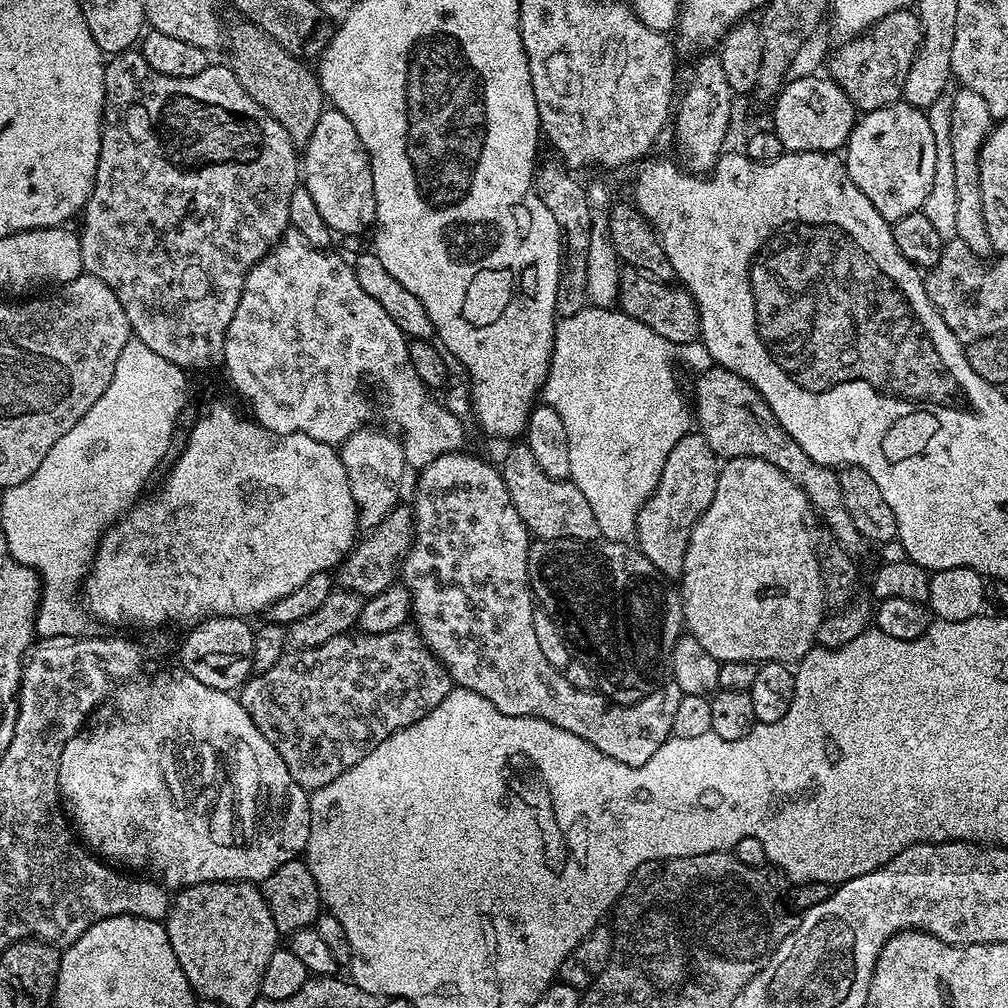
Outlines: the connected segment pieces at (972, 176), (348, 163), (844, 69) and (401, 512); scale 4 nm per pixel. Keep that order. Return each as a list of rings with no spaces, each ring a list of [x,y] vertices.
[[[963,86],[957,87],[957,89],[957,92],[954,93],[955,91],[953,91],[950,96],[950,103],[952,105],[950,110],[950,152],[952,154],[952,165],[954,166],[954,195],[958,198],[954,214],[955,239],[966,242],[966,246],[970,246],[970,250],[974,250],[976,256],[988,258],[993,255],[993,251],[990,234],[986,231],[986,220],[982,214],[982,194],[980,193],[980,183],[978,182],[978,162],[980,161],[982,146],[986,142],[988,135],[992,133],[994,117],[986,107],[986,102],[978,94],[974,94],[974,90]]]
[[[325,110],[318,118],[318,126],[314,126],[314,134],[310,134],[308,143],[302,148],[302,187],[310,194],[310,198],[314,198],[314,203],[318,205],[318,210],[322,214],[322,219],[326,222],[326,226],[332,228],[333,233],[339,234],[341,237],[360,236],[364,231],[371,229],[376,222],[376,199],[374,198],[374,174],[370,166],[370,158],[366,154],[366,150],[362,146],[362,142],[358,138],[358,130],[354,130],[354,126],[350,126],[350,122],[346,118],[346,114],[335,110]]]
[[[912,8],[894,10],[894,14],[886,14],[877,24],[872,25],[867,32],[843,41],[844,44],[836,53],[829,55],[826,60],[826,72],[835,80],[846,95],[850,98],[853,109],[861,113],[873,112],[882,106],[897,103],[904,95],[906,74],[910,74],[910,66],[920,49],[922,42],[922,22]]]
[[[397,503],[395,508],[382,518],[382,522],[376,528],[371,529],[365,538],[357,539],[347,556],[340,561],[335,569],[334,576],[339,587],[346,592],[353,592],[362,597],[382,594],[397,579],[400,563],[412,544],[414,534],[414,522],[411,507],[407,503]]]

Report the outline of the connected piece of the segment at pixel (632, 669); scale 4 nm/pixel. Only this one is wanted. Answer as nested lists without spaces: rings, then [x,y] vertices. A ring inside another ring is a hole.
[[[533,539],[528,545],[528,586],[532,589],[535,603],[539,605],[543,612],[550,614],[558,626],[564,639],[568,641],[568,647],[580,658],[594,659],[594,671],[596,673],[596,688],[600,695],[607,696],[614,704],[636,704],[642,698],[646,698],[665,683],[666,677],[671,669],[672,651],[675,644],[685,631],[684,622],[684,602],[680,598],[677,585],[671,579],[663,576],[657,566],[650,562],[649,558],[643,555],[640,549],[631,543],[623,540],[538,540]]]

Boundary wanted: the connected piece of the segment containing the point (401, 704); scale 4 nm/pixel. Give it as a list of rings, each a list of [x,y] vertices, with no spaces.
[[[405,626],[398,630],[386,630],[386,634],[357,631],[355,634],[330,638],[330,642],[322,642],[322,646],[285,651],[284,656],[278,658],[278,662],[274,662],[274,666],[270,666],[270,670],[255,673],[248,683],[239,689],[238,699],[246,710],[246,714],[250,714],[254,726],[258,726],[258,730],[262,730],[262,734],[270,742],[270,746],[274,746],[274,750],[278,750],[278,754],[282,754],[282,762],[286,762],[286,770],[290,770],[290,778],[294,778],[294,782],[298,782],[298,786],[302,786],[305,792],[311,794],[317,788],[334,782],[334,778],[338,778],[338,774],[350,770],[350,766],[362,762],[362,758],[366,758],[366,754],[370,754],[370,750],[374,750],[382,742],[386,742],[386,738],[390,738],[390,734],[426,718],[426,714],[430,714],[430,710],[434,710],[434,706],[438,706],[438,702],[442,702],[442,698],[446,698],[446,694],[450,694],[453,686],[450,674],[442,666],[442,662],[437,656],[428,649],[419,632],[415,627]]]

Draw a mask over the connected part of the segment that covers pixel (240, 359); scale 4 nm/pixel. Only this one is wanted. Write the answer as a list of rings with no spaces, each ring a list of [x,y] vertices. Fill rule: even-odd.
[[[289,227],[284,233],[284,237],[267,252],[262,259],[250,270],[250,274],[244,283],[242,298],[238,302],[238,310],[234,310],[234,318],[226,330],[226,346],[224,347],[223,371],[228,371],[228,380],[236,387],[236,392],[242,399],[248,400],[252,407],[250,413],[251,419],[260,424],[266,430],[277,432],[278,434],[306,434],[310,438],[318,438],[318,442],[326,442],[333,446],[343,444],[345,438],[352,432],[358,431],[359,428],[365,427],[366,422],[371,416],[380,415],[388,424],[400,428],[398,431],[399,439],[404,445],[404,463],[409,469],[419,470],[425,468],[434,458],[438,458],[444,452],[459,452],[465,447],[464,445],[464,424],[465,421],[459,416],[450,414],[450,410],[445,408],[439,399],[436,400],[433,393],[418,378],[417,372],[414,371],[414,362],[410,362],[410,350],[408,349],[410,340],[405,336],[404,331],[358,286],[355,267],[343,260],[343,255],[335,256],[332,250],[315,248],[298,234],[298,230]]]

